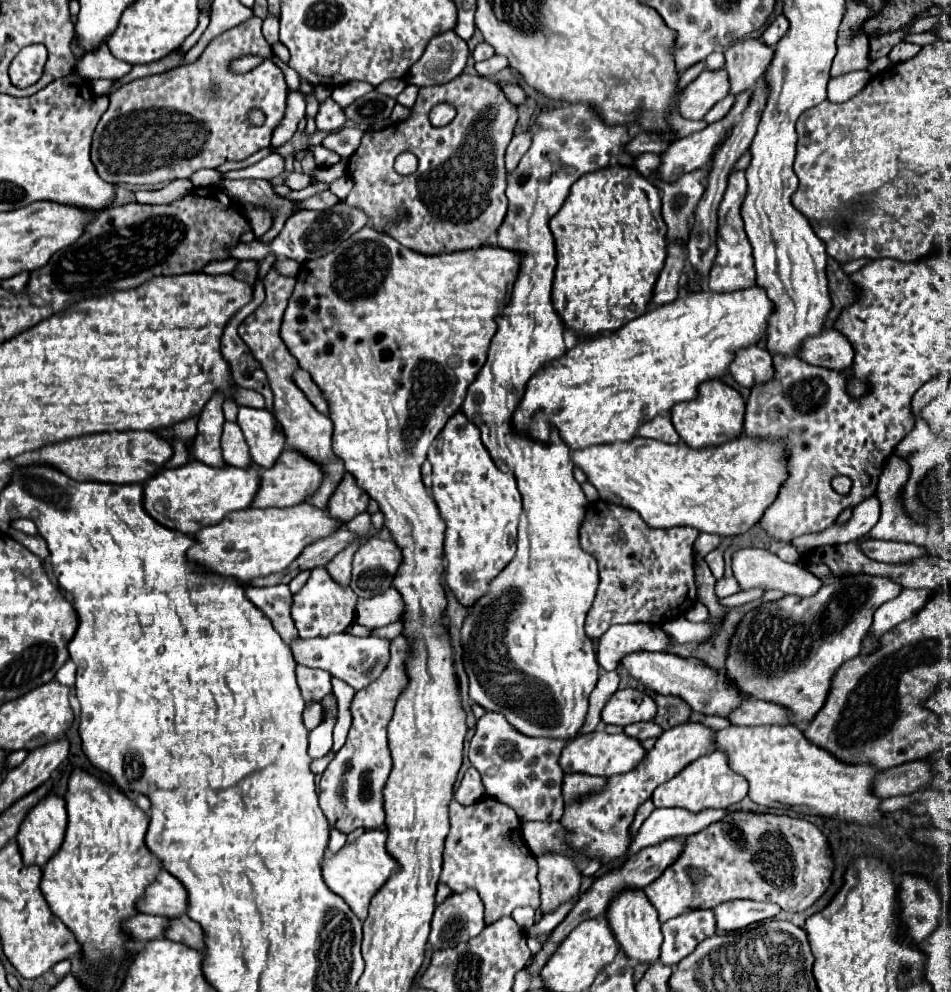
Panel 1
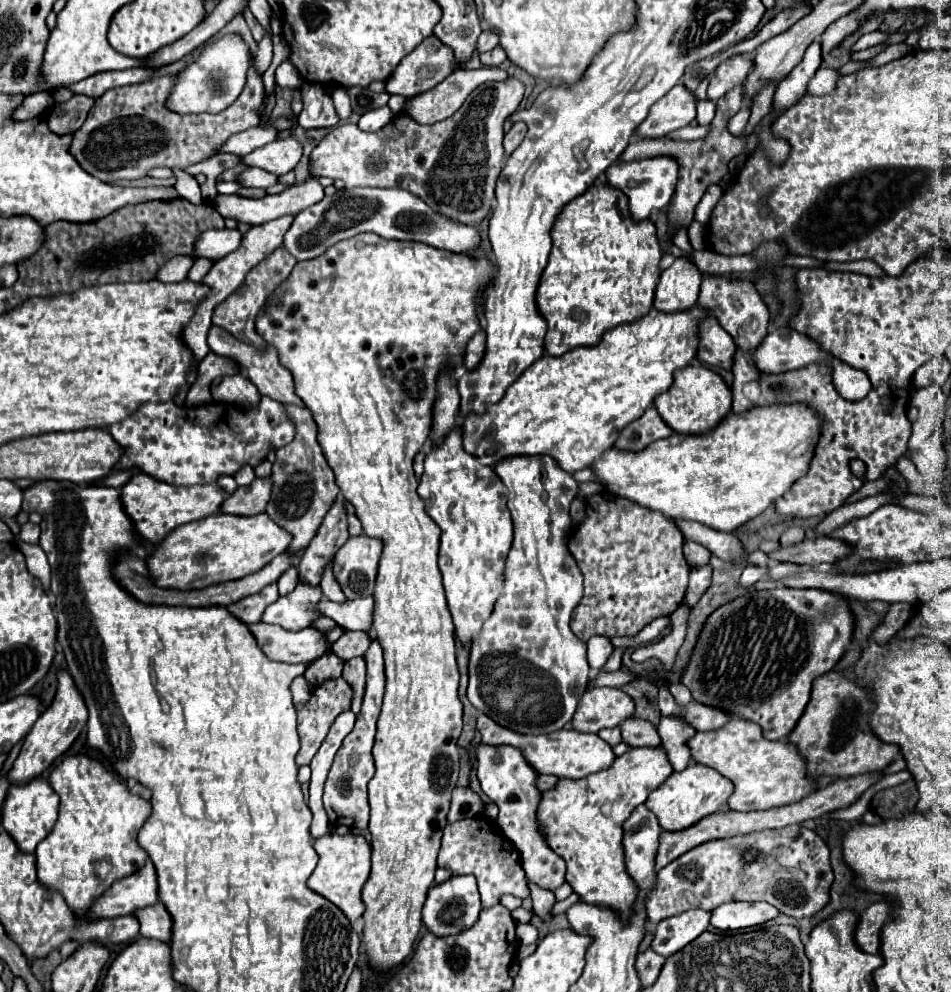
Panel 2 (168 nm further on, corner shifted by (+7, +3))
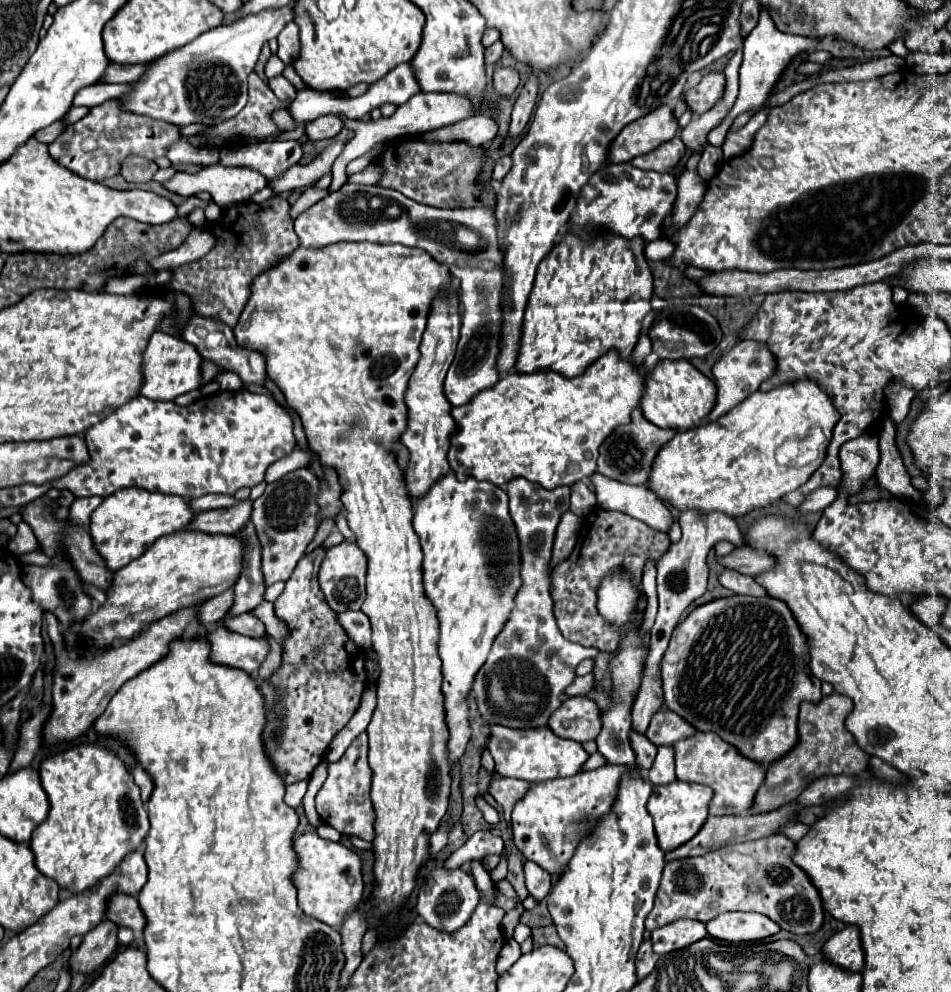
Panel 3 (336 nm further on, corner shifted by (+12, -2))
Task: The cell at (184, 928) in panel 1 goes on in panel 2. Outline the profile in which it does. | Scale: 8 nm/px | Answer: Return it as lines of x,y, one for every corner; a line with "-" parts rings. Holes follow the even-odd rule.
162,903
148,905
148,909
136,909
136,913
132,913
132,915
140,923
140,935
142,937
168,943
168,939
172,935
172,919
170,919
170,915

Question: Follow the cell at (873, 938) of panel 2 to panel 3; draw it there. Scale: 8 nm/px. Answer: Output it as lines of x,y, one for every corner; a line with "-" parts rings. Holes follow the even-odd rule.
845,926
837,932
825,946
823,956
837,966
859,972
865,966
865,952
861,946
861,936
857,926

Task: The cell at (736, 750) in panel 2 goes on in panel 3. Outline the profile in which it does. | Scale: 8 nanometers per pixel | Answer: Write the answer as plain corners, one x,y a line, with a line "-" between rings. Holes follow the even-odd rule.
697,732
687,740
679,740
673,744
675,748
675,764
677,764
677,778
687,782
697,782
713,788
715,796
711,800
711,814
725,816
725,814
749,814
755,794
765,778
765,766
745,758
733,744
725,742
715,732

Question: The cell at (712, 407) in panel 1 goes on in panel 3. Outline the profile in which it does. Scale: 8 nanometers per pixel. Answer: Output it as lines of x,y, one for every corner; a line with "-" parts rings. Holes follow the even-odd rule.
659,362
647,378
647,390
641,398
641,410
649,422
659,428
695,428
701,424
705,414
715,408
717,386
705,374
701,374
691,362

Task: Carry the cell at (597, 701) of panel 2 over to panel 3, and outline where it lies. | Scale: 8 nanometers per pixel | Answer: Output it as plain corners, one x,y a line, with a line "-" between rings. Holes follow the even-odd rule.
587,696
567,698
551,716
549,728
559,738
569,738
575,742
595,740
601,732
601,710
595,700

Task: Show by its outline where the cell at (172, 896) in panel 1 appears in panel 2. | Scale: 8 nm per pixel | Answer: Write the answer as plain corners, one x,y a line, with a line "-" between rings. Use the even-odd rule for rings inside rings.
148,859
132,877
124,877
88,909
84,919
112,919
118,915
130,915
134,909
154,905
158,901
156,891
156,869

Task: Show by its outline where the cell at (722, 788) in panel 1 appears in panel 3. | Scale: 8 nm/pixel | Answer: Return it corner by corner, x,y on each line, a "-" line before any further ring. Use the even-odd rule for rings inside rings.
675,780
671,784
665,786
653,786
651,798
647,802
647,812
653,818
655,824
655,834
659,840
661,850
673,850
677,846
681,846
683,842
691,840
699,828
703,826
703,822
709,816
709,802
713,798
713,790
707,786
699,786
699,784
691,784
691,782
681,782

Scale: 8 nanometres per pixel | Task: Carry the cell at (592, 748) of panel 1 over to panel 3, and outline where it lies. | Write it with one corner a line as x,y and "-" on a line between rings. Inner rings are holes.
489,726
487,750
495,760
495,772
501,776
511,776
527,782
545,782
553,778
567,778
581,772
589,754
579,742
559,738
551,728
525,728
513,730
503,726

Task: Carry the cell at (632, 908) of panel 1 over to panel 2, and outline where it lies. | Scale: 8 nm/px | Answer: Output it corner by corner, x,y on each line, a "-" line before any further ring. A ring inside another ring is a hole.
662,747
628,749
608,769
584,779
558,779
554,789
542,793
538,805
540,835
566,861
566,881
584,901
610,907
622,919
632,915
638,889
624,867
622,823
670,773
672,767

